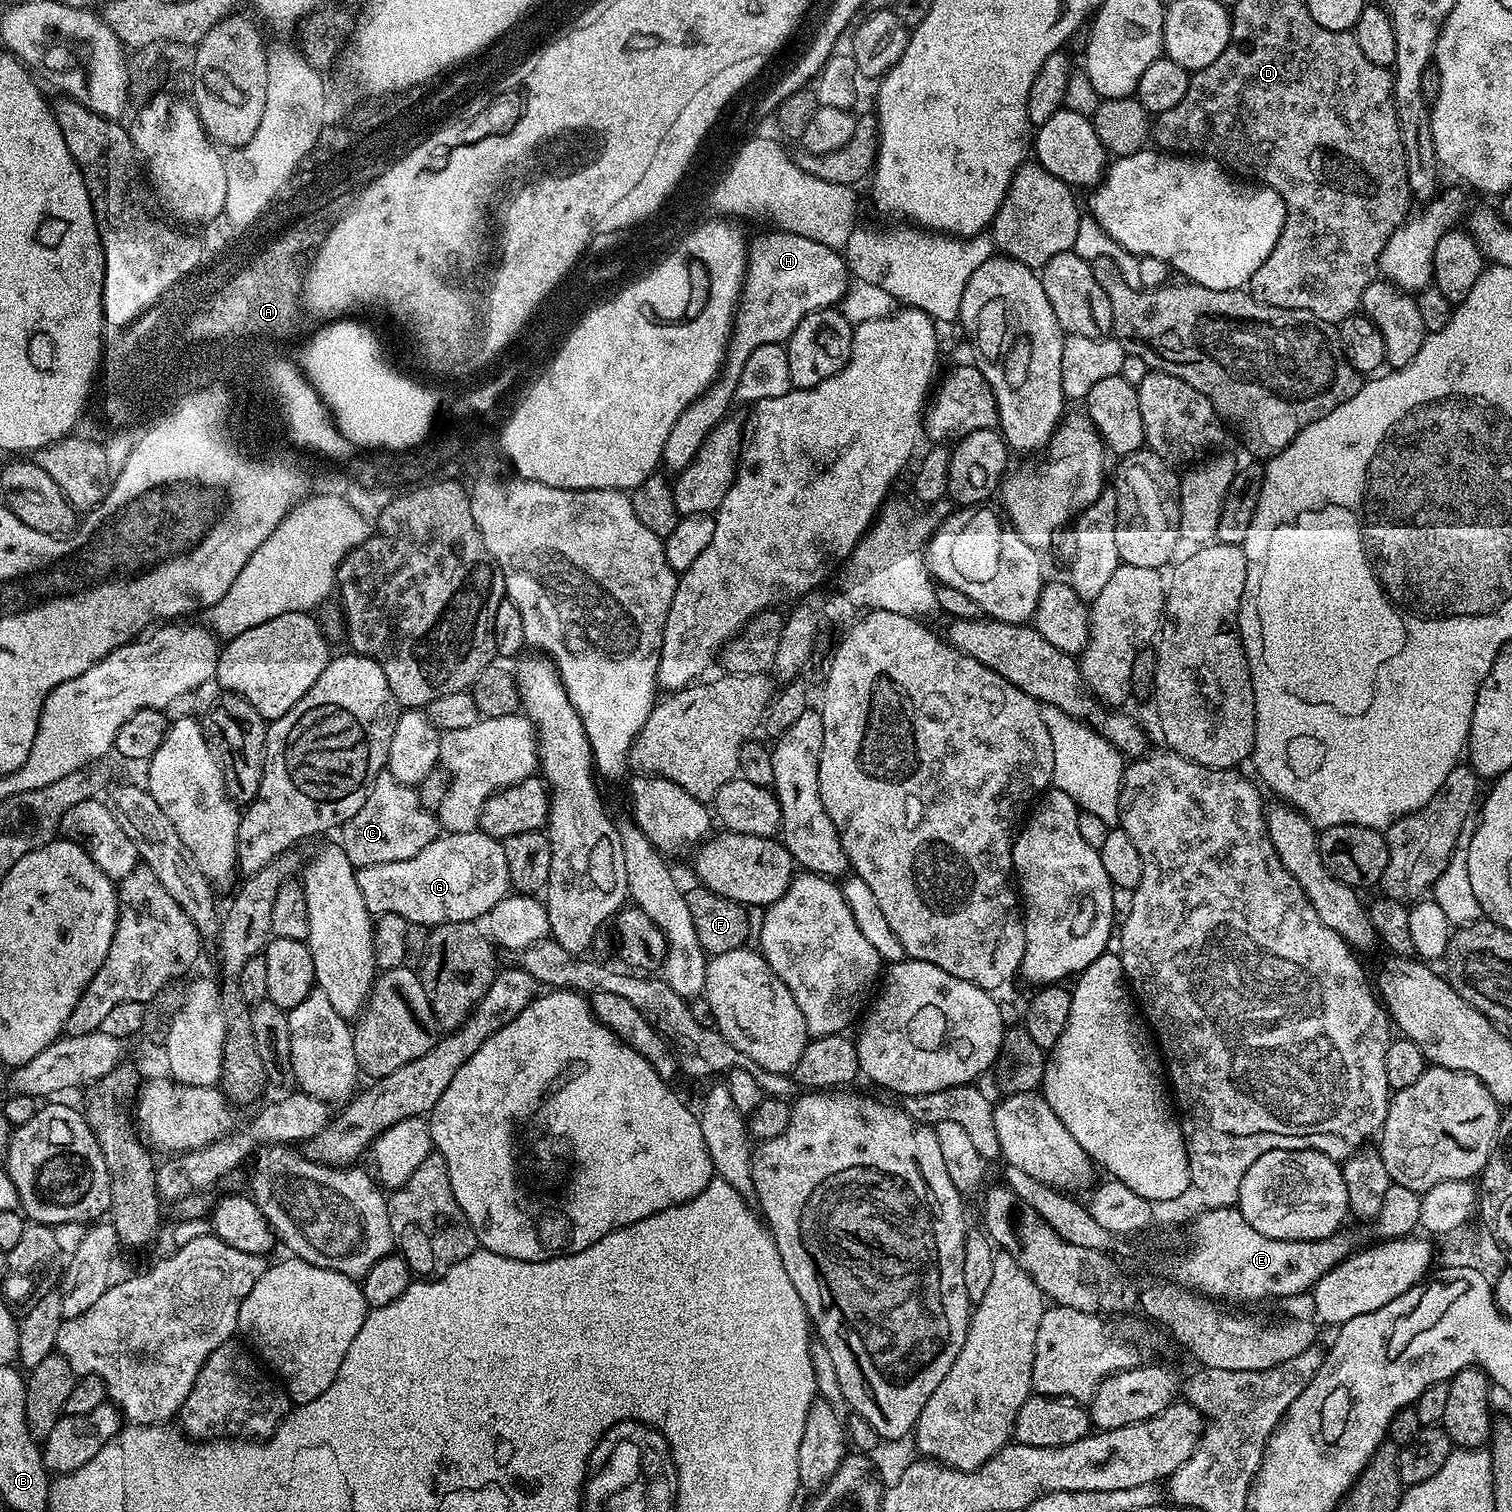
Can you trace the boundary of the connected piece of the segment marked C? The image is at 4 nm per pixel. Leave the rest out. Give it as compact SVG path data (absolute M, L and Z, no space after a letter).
M387 774L376 777L369 787L366 802L362 802L362 810L358 810L358 814L345 822L338 832L340 848L346 858L350 858L353 868L414 858L418 850L426 850L426 846L430 846L430 842L434 842L441 835L442 829L435 815L424 809L416 792L419 791L413 785L398 782Z

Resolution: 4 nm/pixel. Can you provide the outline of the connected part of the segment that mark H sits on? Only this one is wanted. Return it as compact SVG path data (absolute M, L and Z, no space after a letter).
M771 231L766 236L758 237L753 244L751 241L747 249L748 264L744 267L744 289L740 292L740 303L736 309L728 350L724 354L724 364L716 376L716 381L693 404L686 406L682 414L678 414L678 422L674 422L664 443L662 460L665 465L676 464L677 469L687 466L696 457L704 439L711 434L718 421L729 415L731 408L728 407L736 400L736 387L742 378L742 366L746 366L746 358L750 358L750 354L754 354L758 346L784 344L794 334L794 330L798 330L798 322L802 322L806 314L839 305L841 298L846 294L850 273L847 262L837 249L796 233Z

